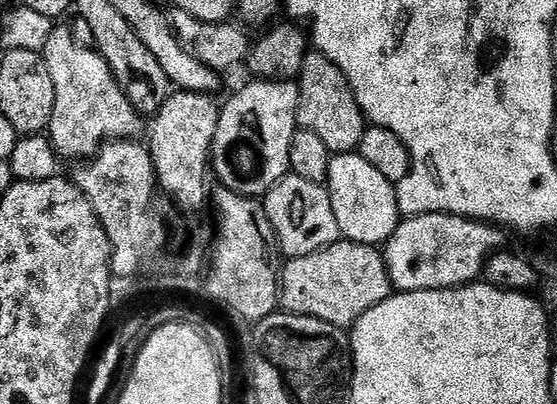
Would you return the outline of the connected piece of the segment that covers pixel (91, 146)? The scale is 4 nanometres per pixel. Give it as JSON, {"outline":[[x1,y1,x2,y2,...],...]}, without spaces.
{"outline":[[55,26,52,34,48,34,48,42,42,47,41,53,48,66,48,74,52,74,52,87,56,90,56,106,52,106,48,135,59,157,66,159,67,156,73,162,82,162,96,155,103,144,111,140,128,140,137,137,141,128,143,131,143,117,138,115,128,98,124,98,124,90,120,90,108,62,104,62,97,50,90,46,85,48,78,44,77,38,68,29]]}

